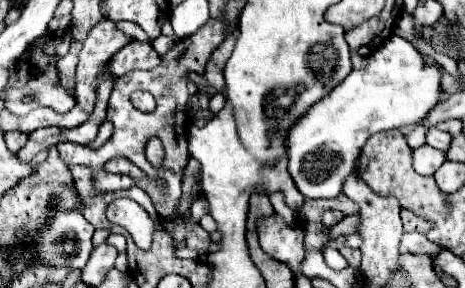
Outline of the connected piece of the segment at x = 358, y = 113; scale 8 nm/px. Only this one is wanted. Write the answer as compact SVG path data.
M391 36L363 70L353 70L327 96L315 102L287 132L287 170L305 198L337 198L361 146L377 132L417 124L439 102L441 72L427 66L411 42Z

